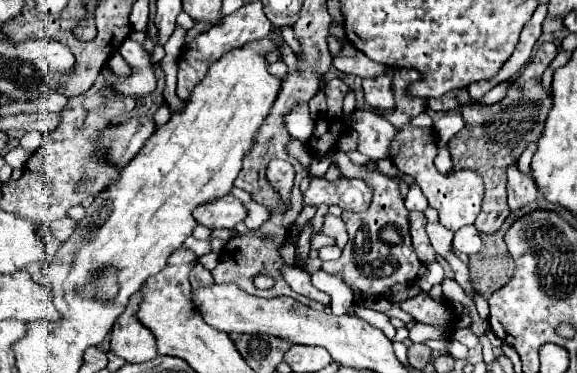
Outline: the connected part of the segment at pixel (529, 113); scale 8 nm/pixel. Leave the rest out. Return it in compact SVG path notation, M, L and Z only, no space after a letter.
M545 41L537 47L531 63L513 79L511 87L507 89L507 95L497 101L495 105L467 105L467 99L449 97L447 107L461 107L465 127L451 139L451 159L455 169L471 169L483 175L485 179L485 201L483 211L475 219L475 227L481 235L491 235L501 229L503 221L509 215L507 207L507 177L505 171L509 165L513 165L525 147L531 141L537 141L543 135L545 119L551 111L553 95L541 87L541 77L551 59L557 55L557 45L553 41Z

